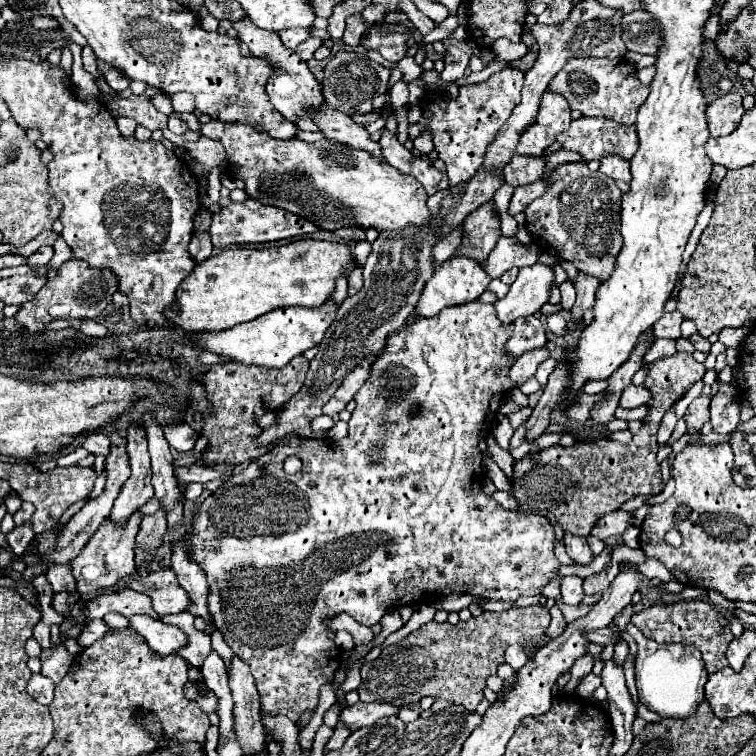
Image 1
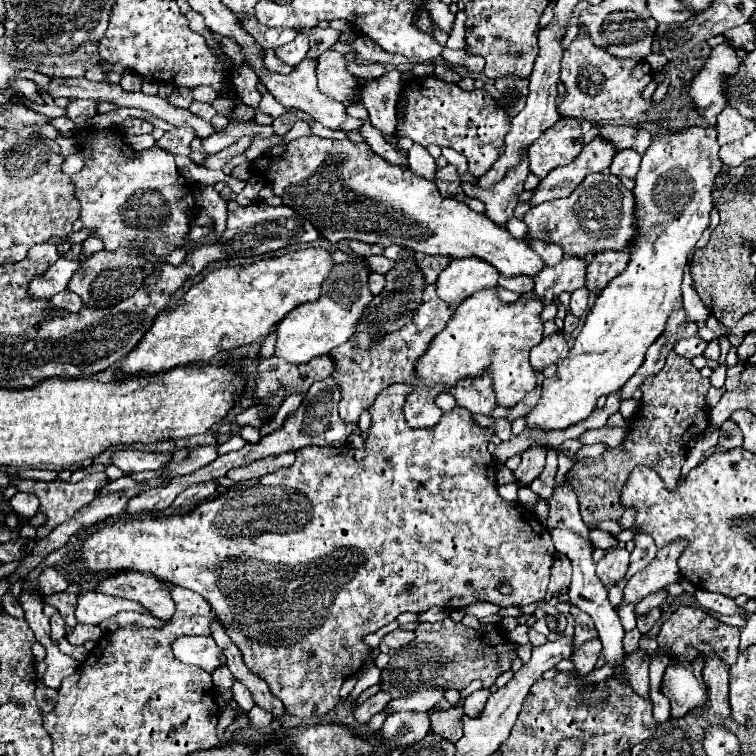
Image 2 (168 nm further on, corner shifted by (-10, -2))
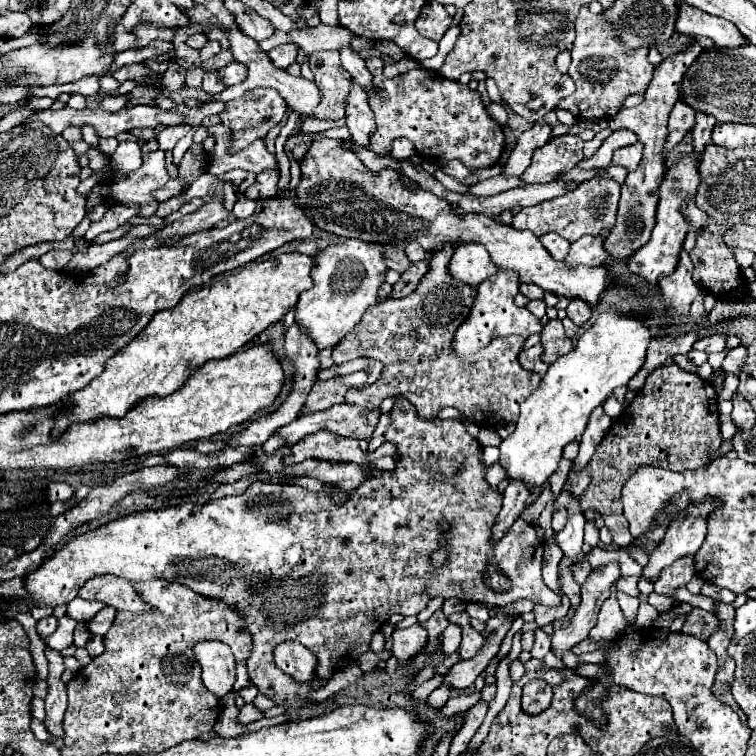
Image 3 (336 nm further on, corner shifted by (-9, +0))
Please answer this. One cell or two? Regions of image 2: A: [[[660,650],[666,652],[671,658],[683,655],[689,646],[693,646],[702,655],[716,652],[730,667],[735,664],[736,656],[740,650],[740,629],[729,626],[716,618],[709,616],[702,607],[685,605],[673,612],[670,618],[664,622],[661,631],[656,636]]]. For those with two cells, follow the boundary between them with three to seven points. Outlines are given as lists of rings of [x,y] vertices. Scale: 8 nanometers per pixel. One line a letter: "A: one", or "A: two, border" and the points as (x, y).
A: one

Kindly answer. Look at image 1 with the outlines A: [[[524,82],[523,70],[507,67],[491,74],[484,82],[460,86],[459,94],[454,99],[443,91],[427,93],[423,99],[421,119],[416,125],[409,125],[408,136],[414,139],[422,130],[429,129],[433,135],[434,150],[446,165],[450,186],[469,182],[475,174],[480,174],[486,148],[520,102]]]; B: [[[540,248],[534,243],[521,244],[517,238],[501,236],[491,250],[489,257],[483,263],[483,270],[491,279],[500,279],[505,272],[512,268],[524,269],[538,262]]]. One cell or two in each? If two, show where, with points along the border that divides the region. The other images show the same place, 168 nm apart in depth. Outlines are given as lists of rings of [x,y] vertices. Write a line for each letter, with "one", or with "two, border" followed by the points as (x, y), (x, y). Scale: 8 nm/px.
A: one
B: one

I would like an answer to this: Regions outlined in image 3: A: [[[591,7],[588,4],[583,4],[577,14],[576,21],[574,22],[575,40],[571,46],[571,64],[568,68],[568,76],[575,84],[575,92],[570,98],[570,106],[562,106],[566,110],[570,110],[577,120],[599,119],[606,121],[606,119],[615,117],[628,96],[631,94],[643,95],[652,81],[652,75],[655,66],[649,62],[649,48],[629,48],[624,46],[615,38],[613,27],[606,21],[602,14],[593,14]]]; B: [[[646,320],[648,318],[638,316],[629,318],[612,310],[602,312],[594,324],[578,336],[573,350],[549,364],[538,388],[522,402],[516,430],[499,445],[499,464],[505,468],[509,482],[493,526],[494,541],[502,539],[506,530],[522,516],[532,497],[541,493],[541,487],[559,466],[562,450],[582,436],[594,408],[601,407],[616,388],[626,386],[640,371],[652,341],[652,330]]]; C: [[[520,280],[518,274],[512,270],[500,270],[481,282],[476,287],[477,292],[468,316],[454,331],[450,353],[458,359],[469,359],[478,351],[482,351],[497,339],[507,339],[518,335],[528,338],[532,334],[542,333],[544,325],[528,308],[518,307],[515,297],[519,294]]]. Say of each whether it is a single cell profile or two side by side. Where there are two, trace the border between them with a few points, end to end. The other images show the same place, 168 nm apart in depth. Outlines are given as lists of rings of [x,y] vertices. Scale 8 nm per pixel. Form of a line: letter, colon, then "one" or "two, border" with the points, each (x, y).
A: one
B: two, border (509, 481), (511, 479), (520, 480), (534, 495)
C: one

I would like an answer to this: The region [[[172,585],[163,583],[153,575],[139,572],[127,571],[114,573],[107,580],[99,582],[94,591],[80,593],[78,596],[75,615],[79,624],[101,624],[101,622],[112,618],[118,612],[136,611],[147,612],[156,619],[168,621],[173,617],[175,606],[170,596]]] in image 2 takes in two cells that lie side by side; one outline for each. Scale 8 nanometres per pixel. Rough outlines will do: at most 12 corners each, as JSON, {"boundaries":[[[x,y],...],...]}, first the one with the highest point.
{"boundaries":[[[127,571],[94,591],[136,602],[168,621],[175,611],[170,588],[153,575]],[[92,591],[80,593],[74,617],[98,625],[136,602]]]}

